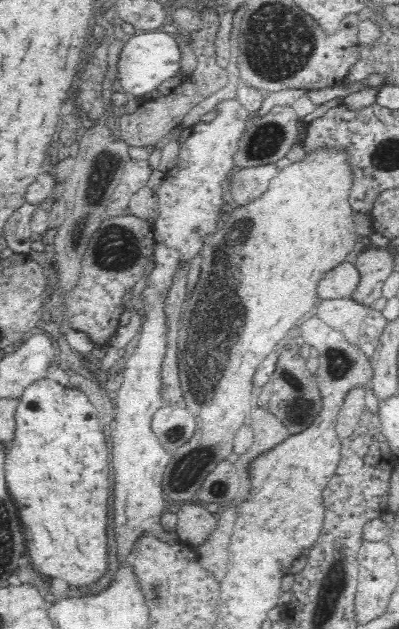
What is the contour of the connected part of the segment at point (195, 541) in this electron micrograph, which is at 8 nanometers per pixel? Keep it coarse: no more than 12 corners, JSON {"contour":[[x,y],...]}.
{"contour":[[205,505],[174,507],[176,534],[198,547],[216,528]]}

